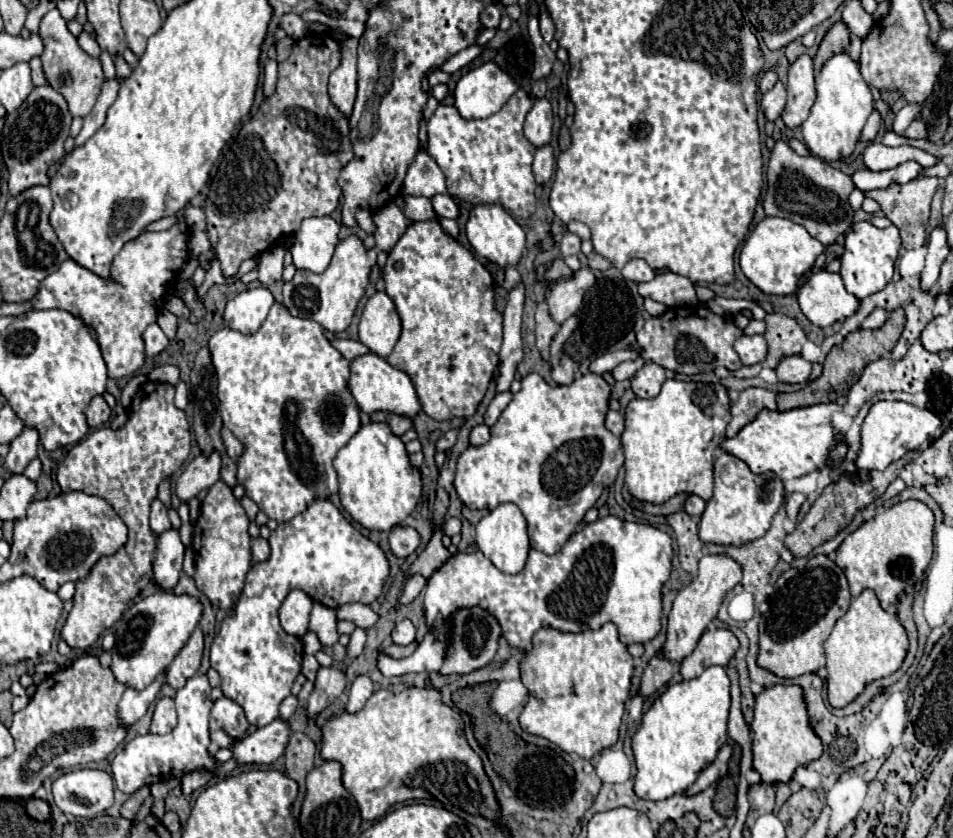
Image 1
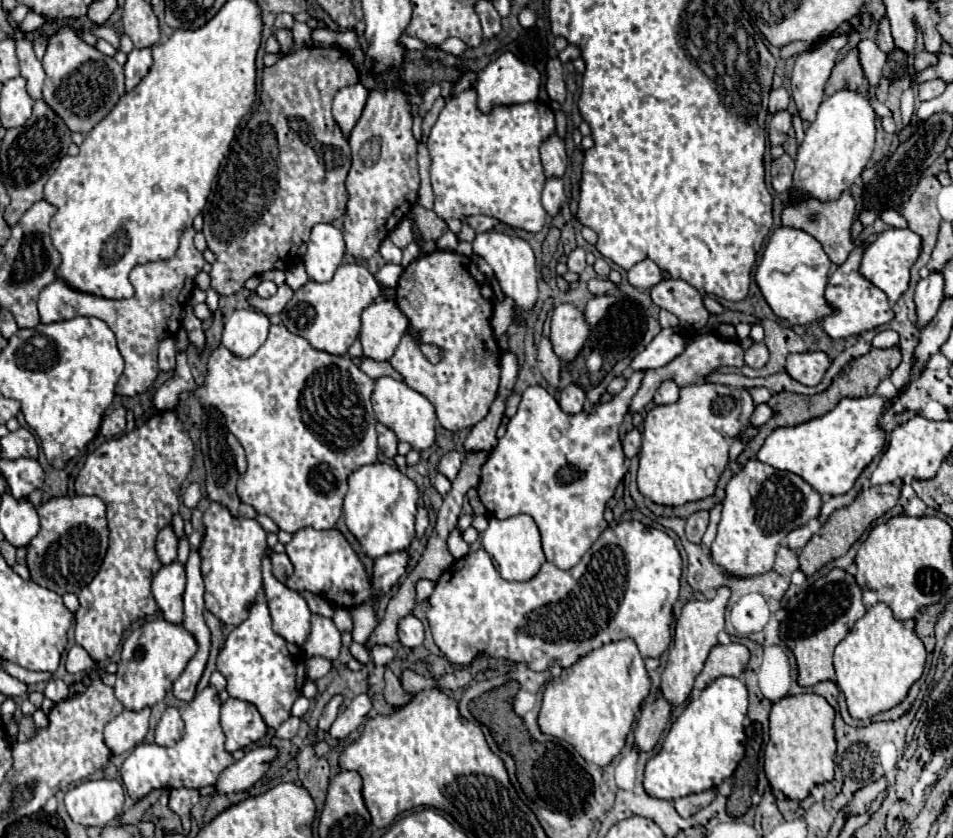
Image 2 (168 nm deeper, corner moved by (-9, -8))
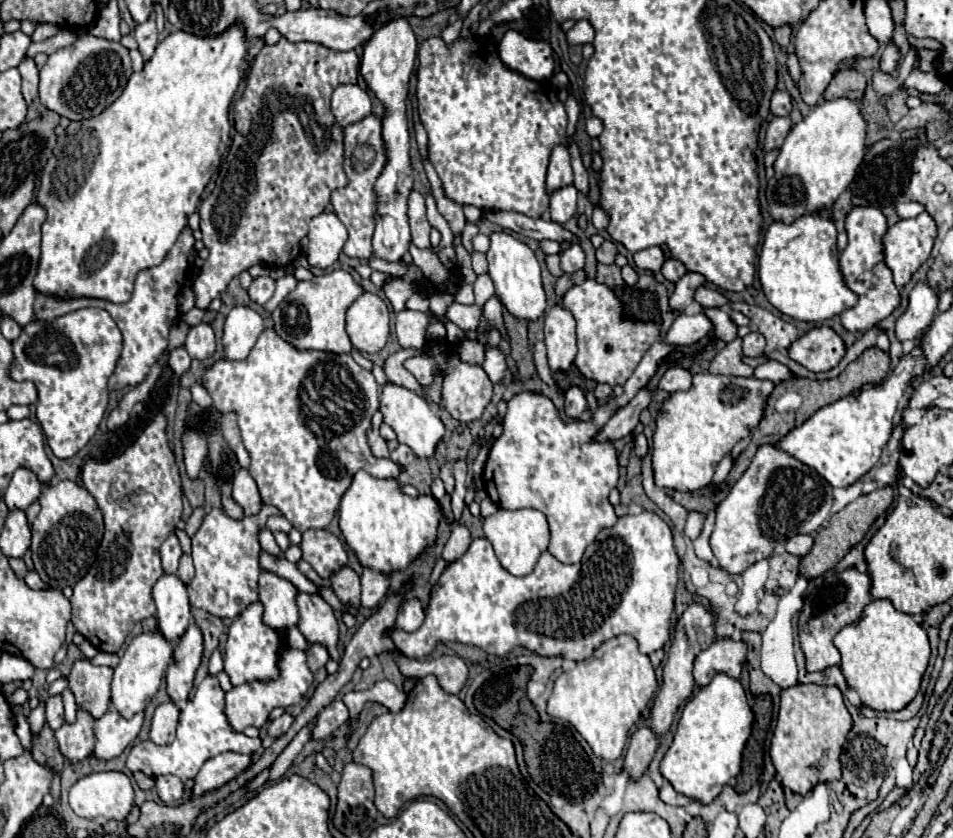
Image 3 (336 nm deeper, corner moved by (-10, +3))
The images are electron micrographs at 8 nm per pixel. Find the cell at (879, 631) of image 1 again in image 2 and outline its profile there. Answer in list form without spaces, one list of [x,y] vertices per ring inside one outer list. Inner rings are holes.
[[[877,603],[853,625],[847,637],[835,647],[833,665],[835,683],[843,695],[849,715],[869,719],[879,711],[897,705],[909,687],[921,677],[925,667],[925,647],[915,631],[897,621],[885,603]]]

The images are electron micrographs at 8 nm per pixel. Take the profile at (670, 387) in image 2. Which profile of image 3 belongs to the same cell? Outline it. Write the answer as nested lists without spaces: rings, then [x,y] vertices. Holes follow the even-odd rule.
[[[676,366],[676,368],[666,370],[666,374],[662,376],[658,386],[672,394],[672,392],[678,392],[678,390],[688,390],[690,384],[692,384],[692,374],[686,368]]]

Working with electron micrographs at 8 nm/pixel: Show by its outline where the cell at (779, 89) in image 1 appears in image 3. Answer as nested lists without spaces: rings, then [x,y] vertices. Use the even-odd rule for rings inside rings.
[[[772,118],[768,128],[766,128],[766,138],[764,138],[764,152],[770,152],[770,150],[776,150],[782,146],[784,138],[788,136],[790,132],[790,118]]]

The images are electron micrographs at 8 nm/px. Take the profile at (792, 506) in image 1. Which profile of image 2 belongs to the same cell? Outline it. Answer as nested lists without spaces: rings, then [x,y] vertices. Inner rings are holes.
[[[801,525],[801,527],[797,527],[797,529],[793,529],[789,535],[787,535],[787,545],[793,549],[793,551],[799,551],[809,539],[811,539],[811,529],[809,529],[809,525]]]

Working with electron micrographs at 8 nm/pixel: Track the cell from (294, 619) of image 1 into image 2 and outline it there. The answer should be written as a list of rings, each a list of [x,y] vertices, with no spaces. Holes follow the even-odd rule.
[[[269,555],[263,557],[263,589],[269,599],[273,629],[285,641],[301,647],[311,631],[311,611],[301,593],[289,591],[289,587],[273,579]]]

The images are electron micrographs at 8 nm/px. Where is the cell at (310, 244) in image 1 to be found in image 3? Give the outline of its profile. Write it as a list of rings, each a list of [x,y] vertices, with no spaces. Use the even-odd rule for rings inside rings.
[[[322,212],[310,220],[308,240],[310,266],[324,270],[338,260],[342,246],[348,240],[348,232],[336,214]]]

